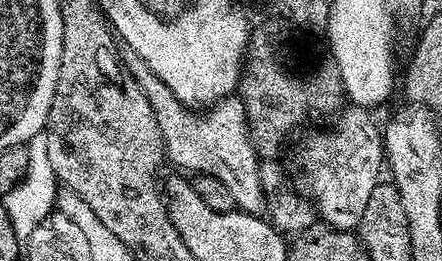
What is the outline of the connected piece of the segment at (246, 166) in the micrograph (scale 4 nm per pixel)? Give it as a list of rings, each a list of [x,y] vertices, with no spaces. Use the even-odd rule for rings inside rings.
[[[131,56],[128,61],[130,73],[138,80],[142,93],[152,103],[156,123],[166,144],[166,157],[182,169],[191,169],[191,174],[204,173],[220,179],[232,195],[235,206],[241,212],[261,214],[266,208],[266,192],[262,190],[263,170],[258,170],[260,158],[254,149],[250,132],[246,126],[246,112],[241,96],[231,95],[209,106],[207,117],[197,117],[197,112],[187,111],[182,102],[172,95],[164,84],[139,57]]]

